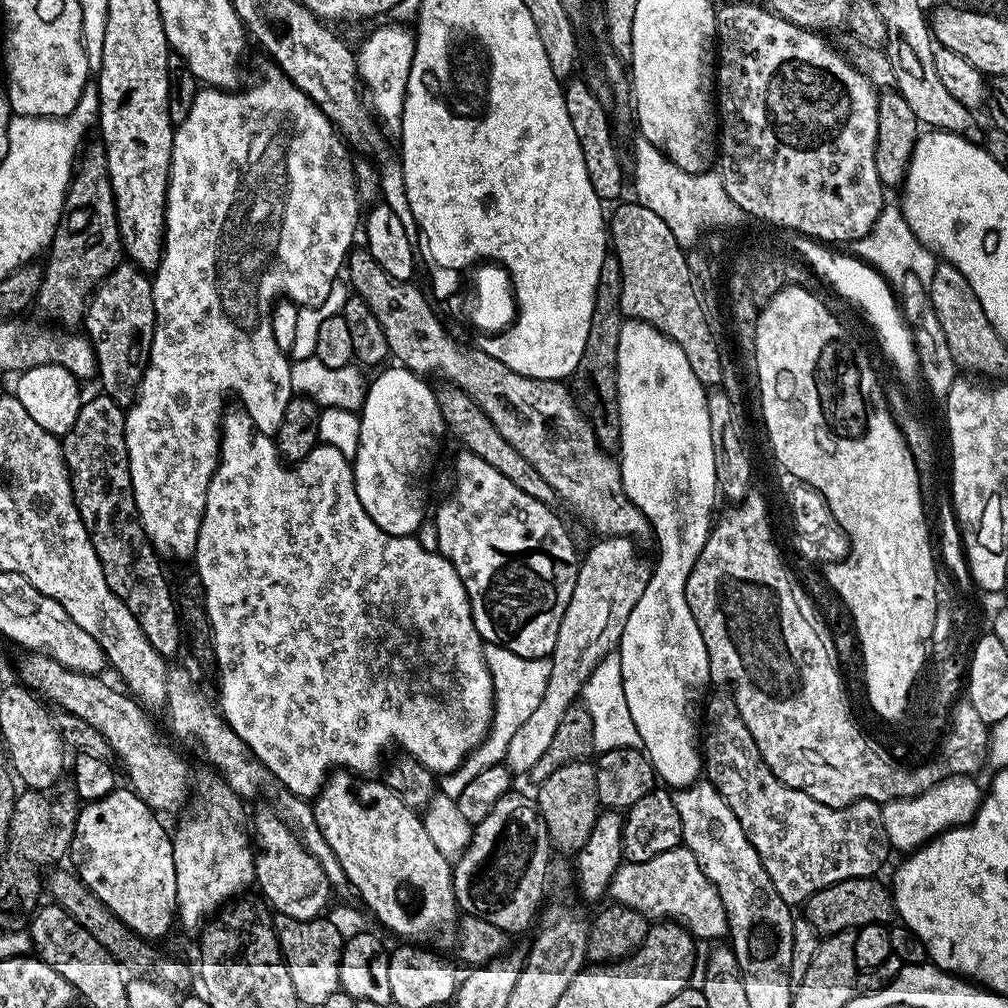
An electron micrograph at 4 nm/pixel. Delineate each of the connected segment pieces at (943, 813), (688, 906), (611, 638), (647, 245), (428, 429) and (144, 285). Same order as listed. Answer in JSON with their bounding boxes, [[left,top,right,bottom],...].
[[882,776,982,854],[610,846,728,942],[503,536,650,774],[610,202,726,386],[351,366,446,536],[82,262,156,406]]

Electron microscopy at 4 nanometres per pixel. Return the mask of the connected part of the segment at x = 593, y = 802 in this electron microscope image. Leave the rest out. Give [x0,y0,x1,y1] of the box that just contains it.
[534,759,602,853]

